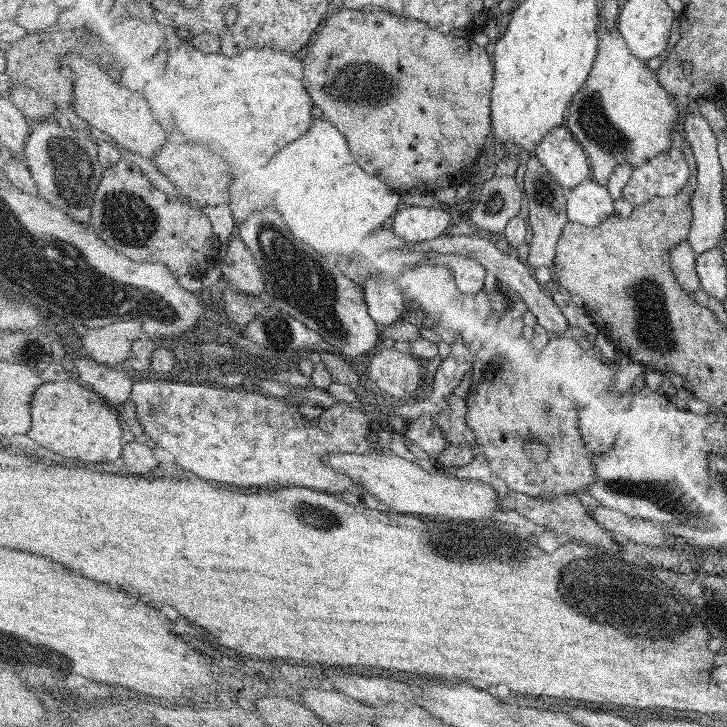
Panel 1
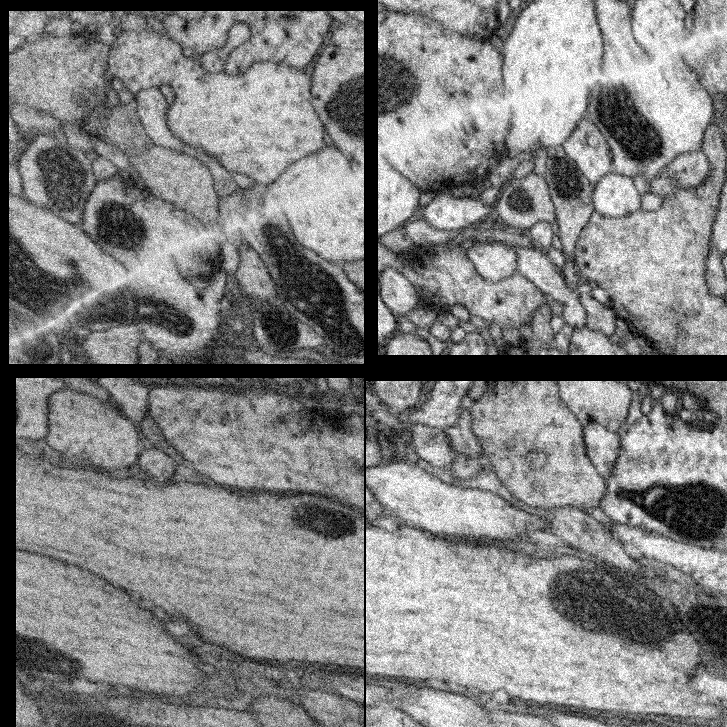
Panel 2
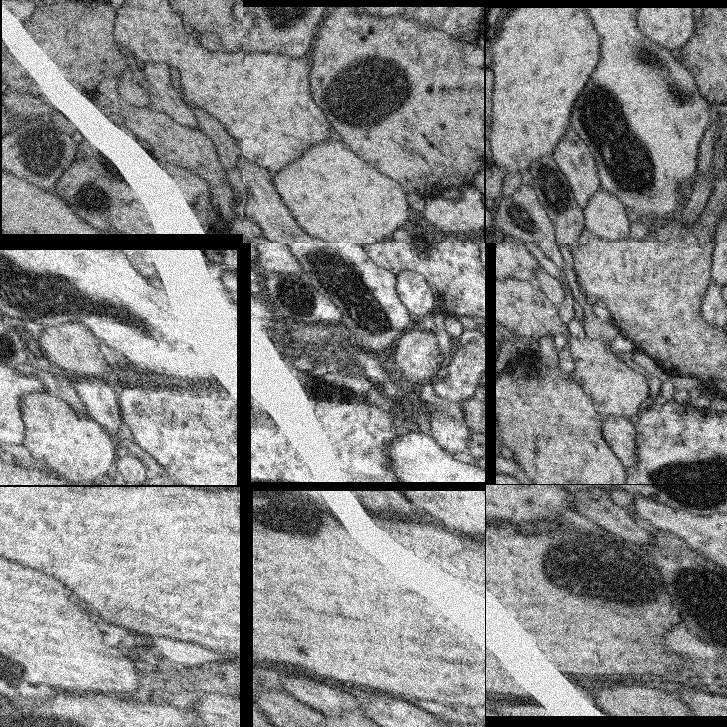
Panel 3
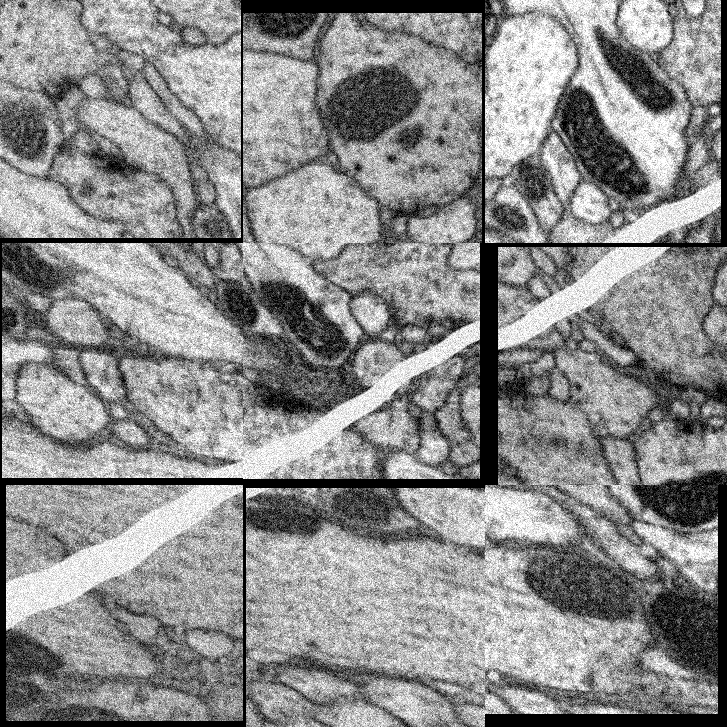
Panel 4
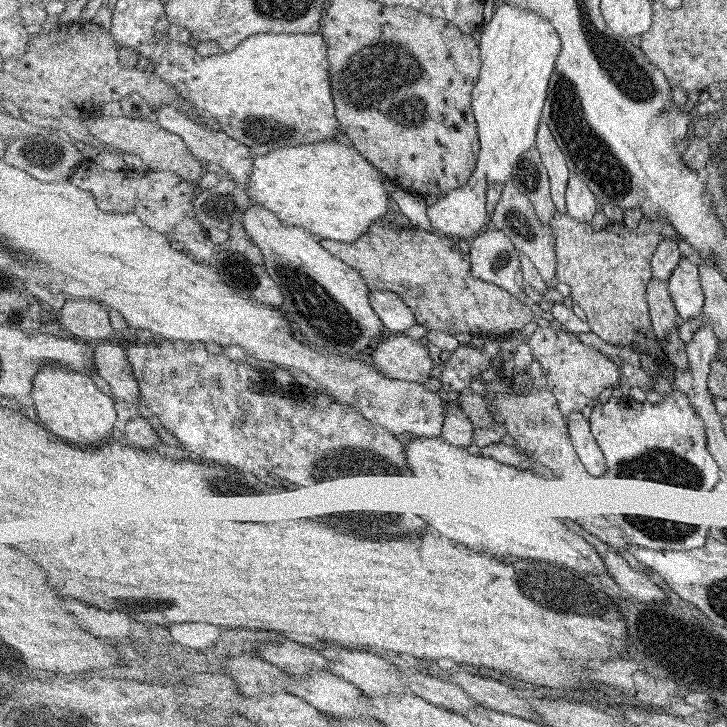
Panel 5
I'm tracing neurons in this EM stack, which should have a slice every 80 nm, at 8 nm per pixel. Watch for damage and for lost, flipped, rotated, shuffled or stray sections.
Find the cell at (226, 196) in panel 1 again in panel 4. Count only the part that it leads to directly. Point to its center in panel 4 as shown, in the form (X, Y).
(146, 147)

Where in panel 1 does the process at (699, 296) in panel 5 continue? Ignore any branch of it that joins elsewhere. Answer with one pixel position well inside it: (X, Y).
(712, 266)

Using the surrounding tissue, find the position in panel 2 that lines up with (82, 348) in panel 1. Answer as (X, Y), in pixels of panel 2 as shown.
(92, 351)

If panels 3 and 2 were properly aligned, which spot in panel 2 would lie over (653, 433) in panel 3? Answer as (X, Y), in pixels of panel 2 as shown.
(637, 449)

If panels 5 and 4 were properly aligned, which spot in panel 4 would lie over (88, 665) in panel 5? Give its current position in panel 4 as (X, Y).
(110, 665)

